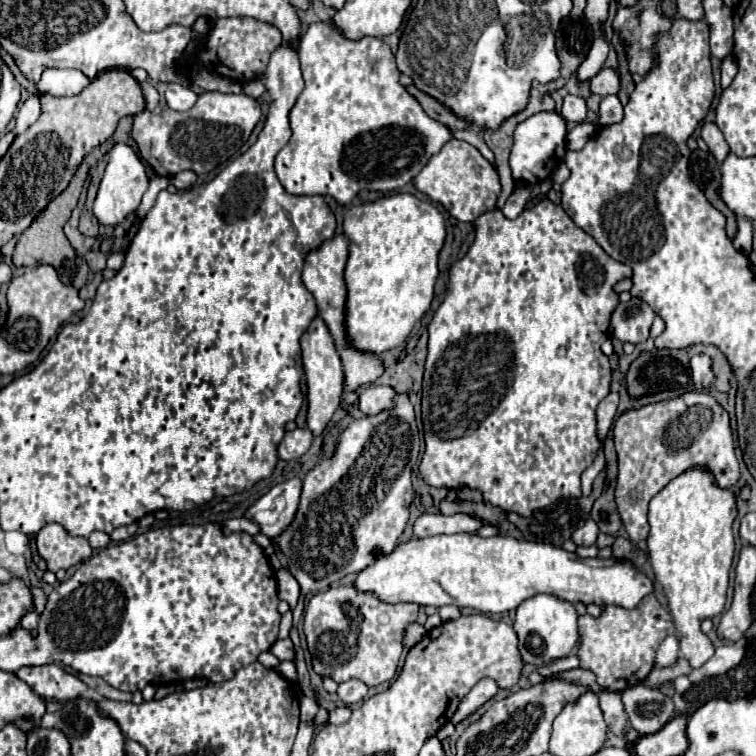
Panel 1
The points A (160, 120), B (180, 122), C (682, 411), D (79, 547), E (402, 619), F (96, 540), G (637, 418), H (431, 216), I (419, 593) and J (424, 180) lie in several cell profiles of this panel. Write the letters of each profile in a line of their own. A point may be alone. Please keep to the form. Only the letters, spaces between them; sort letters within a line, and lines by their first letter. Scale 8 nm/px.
A B
C G
D
E
F
H
I
J

